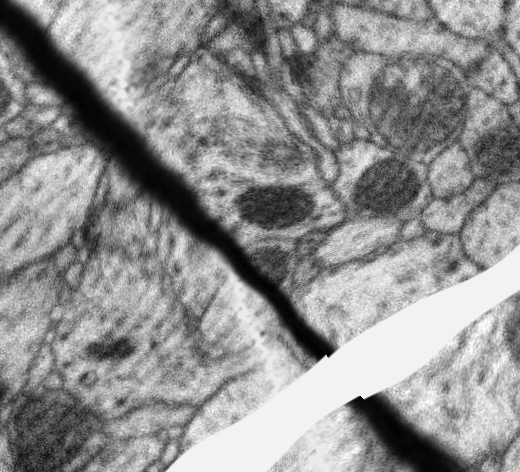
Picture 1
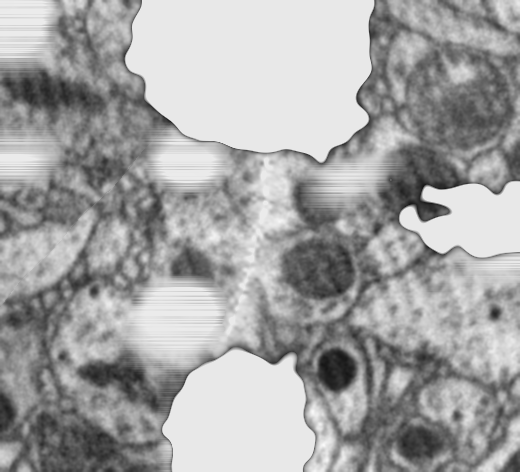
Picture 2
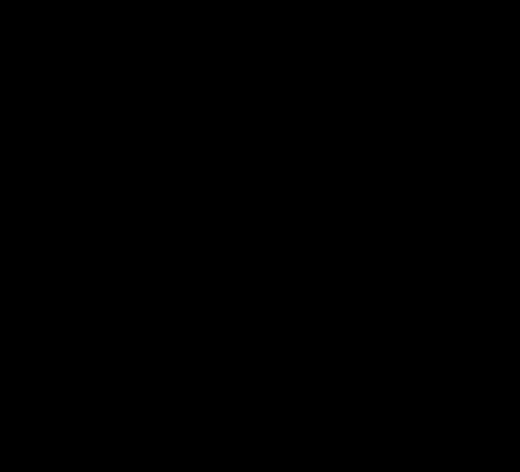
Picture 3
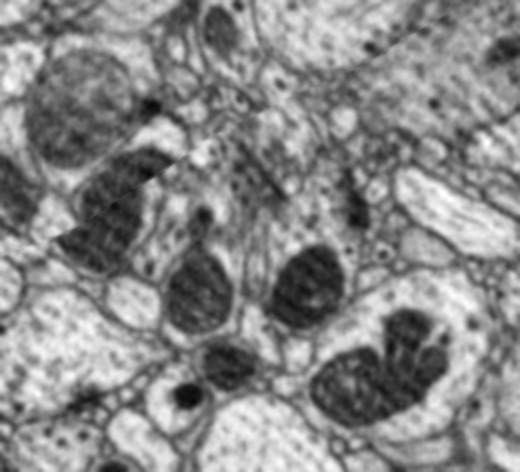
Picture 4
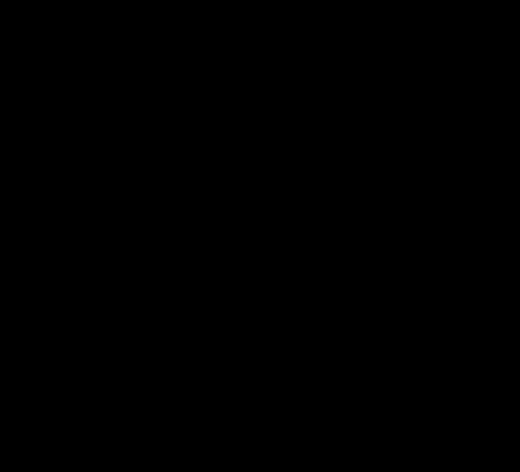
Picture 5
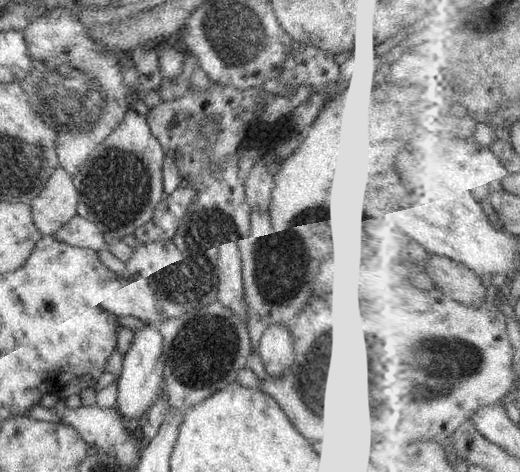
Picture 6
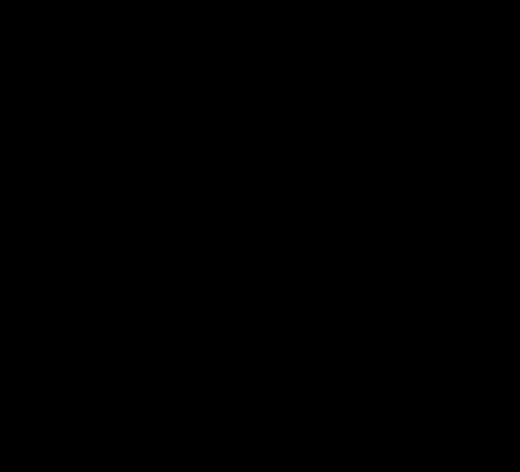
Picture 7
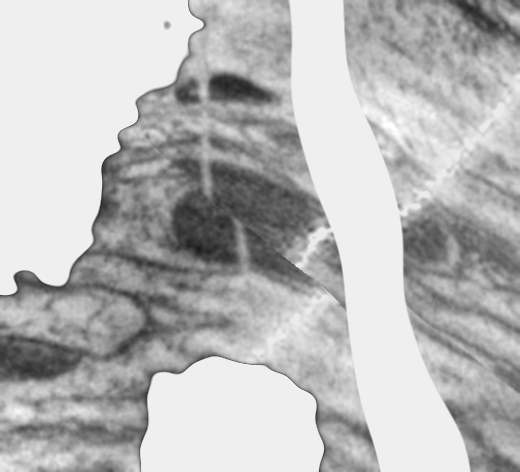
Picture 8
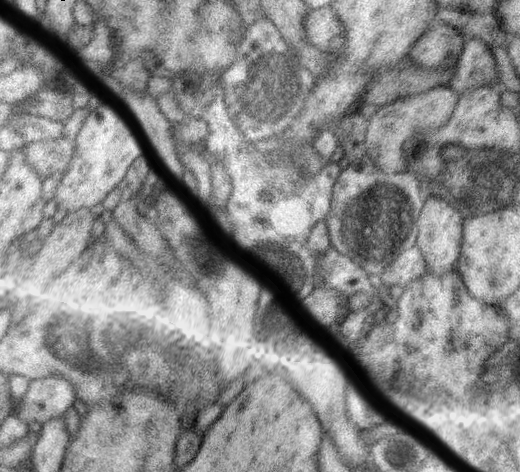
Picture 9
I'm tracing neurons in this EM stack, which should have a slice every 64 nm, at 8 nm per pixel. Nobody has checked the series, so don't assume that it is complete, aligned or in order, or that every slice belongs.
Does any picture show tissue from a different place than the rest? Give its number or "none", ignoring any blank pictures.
8

